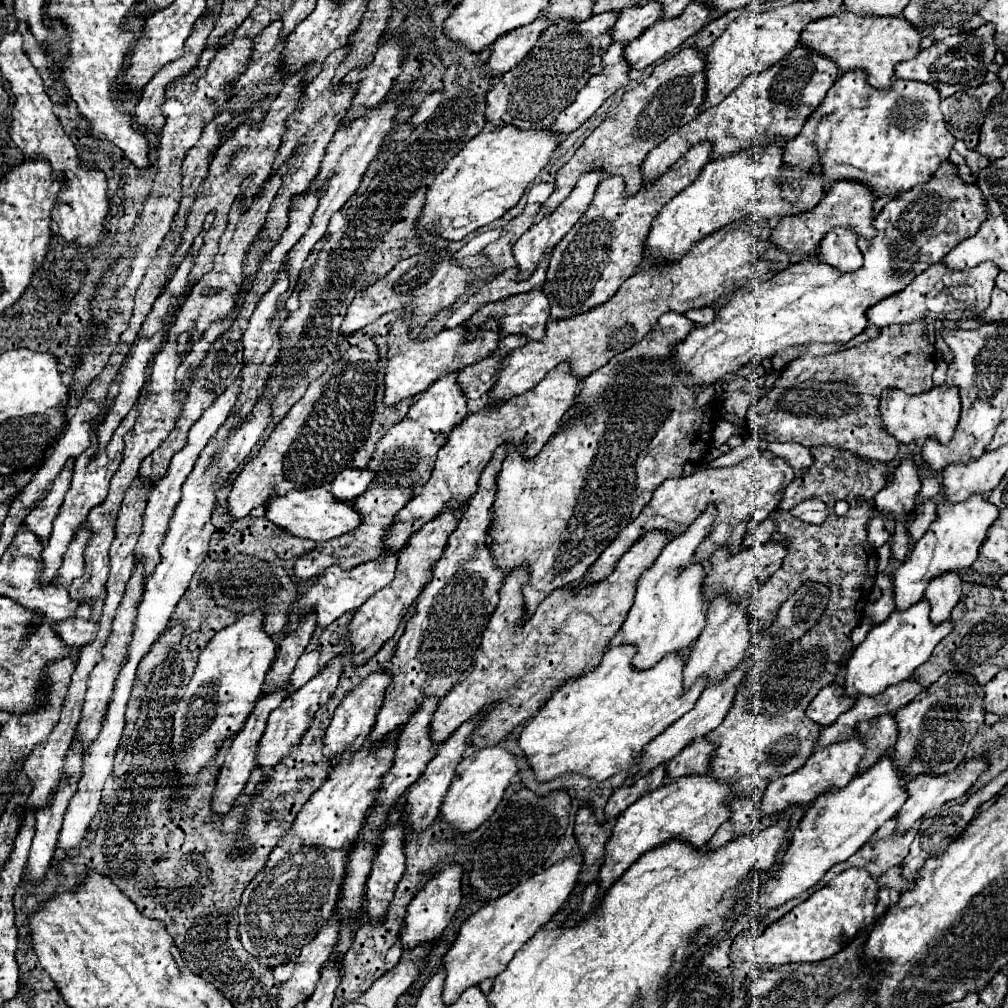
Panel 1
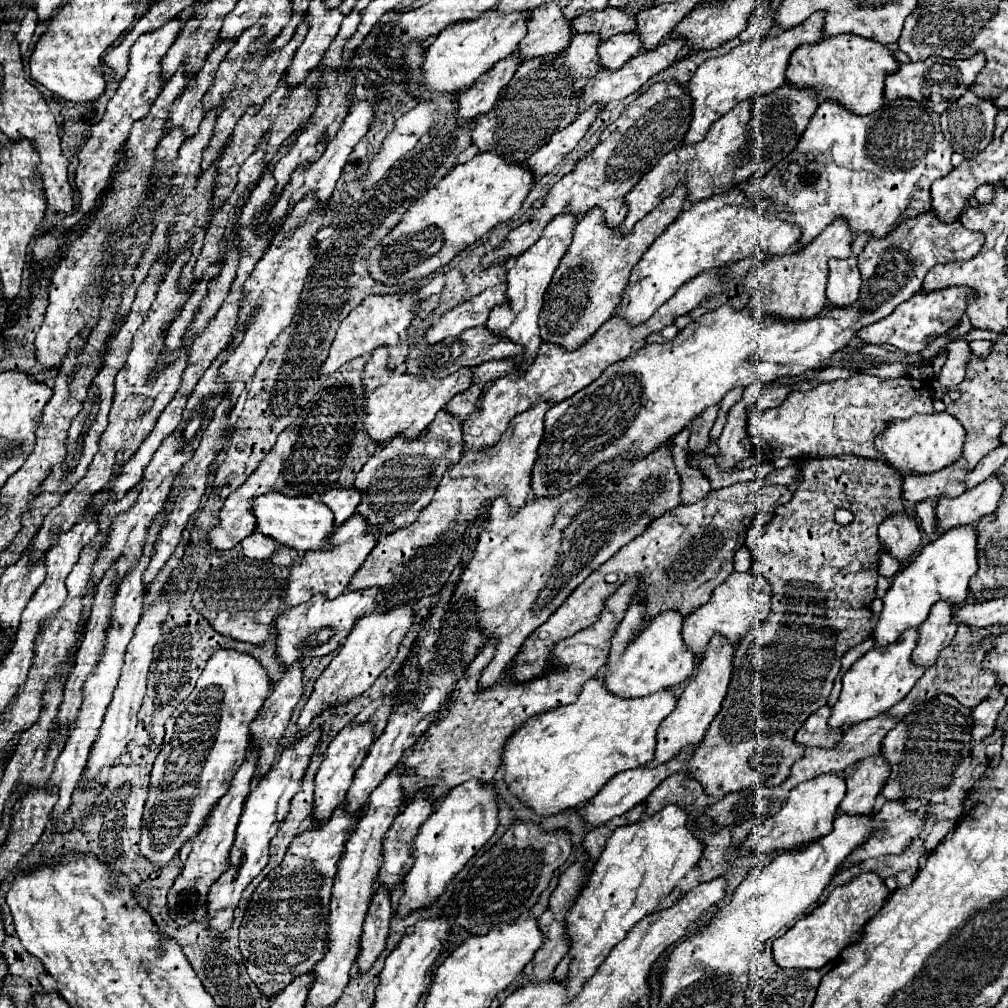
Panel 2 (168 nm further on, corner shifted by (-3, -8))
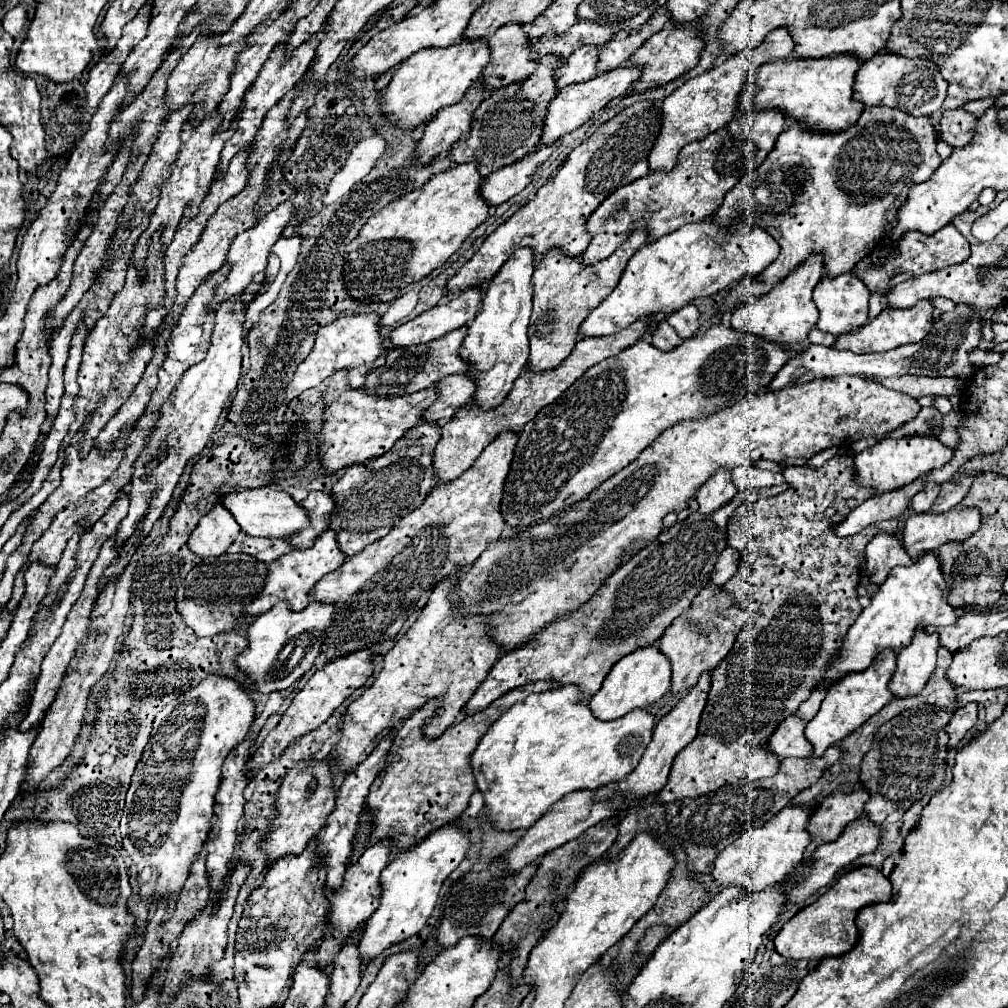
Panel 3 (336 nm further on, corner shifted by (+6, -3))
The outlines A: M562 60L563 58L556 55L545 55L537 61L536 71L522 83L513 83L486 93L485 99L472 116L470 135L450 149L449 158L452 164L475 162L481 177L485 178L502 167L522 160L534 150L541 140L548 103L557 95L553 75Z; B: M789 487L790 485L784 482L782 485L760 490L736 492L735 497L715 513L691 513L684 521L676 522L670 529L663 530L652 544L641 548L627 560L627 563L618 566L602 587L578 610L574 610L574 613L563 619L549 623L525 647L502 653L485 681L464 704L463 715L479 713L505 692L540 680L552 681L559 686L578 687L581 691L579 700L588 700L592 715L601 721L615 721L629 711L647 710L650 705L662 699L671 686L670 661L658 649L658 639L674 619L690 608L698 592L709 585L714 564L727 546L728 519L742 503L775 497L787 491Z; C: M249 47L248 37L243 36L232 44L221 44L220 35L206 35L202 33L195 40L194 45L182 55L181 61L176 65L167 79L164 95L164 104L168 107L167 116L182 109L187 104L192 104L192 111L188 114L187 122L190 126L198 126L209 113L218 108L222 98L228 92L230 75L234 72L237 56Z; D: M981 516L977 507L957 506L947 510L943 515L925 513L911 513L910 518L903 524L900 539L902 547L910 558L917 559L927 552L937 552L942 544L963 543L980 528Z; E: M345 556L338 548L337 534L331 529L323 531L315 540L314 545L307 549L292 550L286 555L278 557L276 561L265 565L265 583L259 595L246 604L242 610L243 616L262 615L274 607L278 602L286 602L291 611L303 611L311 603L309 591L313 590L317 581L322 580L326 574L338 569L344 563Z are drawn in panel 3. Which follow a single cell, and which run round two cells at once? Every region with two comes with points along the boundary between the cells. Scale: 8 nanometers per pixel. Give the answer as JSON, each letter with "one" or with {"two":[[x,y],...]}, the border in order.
{"A":"one","B":{"two":[[656,644],[646,645],[623,656],[607,673],[601,686],[588,700]]},"C":"one","D":"one","E":"one"}

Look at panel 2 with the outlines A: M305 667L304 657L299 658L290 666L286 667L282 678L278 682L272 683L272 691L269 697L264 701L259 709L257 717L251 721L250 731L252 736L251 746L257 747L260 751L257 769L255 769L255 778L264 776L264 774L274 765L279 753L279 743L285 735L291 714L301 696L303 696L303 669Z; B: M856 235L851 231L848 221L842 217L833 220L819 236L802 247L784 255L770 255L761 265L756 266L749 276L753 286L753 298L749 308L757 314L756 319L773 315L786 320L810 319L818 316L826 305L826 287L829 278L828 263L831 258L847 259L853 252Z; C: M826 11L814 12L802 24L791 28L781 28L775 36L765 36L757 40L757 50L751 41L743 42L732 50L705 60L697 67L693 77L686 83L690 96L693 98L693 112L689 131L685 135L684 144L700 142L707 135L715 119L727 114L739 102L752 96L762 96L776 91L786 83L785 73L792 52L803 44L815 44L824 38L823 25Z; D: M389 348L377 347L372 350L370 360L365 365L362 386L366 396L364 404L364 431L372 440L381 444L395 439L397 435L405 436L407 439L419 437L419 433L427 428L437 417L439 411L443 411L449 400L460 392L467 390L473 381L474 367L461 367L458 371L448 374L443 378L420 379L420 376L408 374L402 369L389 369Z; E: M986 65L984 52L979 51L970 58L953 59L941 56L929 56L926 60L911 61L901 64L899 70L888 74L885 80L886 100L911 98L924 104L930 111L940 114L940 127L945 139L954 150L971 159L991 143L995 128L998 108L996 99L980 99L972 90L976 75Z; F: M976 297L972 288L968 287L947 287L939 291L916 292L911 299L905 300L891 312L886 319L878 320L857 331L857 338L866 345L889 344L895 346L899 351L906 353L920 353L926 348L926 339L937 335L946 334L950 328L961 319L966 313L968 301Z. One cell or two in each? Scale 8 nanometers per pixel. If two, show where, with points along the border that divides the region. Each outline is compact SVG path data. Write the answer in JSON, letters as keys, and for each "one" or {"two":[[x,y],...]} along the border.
{"A":"one","B":"one","C":"one","D":"one","E":{"two":[[969,90],[967,89],[940,115]]},"F":"one"}

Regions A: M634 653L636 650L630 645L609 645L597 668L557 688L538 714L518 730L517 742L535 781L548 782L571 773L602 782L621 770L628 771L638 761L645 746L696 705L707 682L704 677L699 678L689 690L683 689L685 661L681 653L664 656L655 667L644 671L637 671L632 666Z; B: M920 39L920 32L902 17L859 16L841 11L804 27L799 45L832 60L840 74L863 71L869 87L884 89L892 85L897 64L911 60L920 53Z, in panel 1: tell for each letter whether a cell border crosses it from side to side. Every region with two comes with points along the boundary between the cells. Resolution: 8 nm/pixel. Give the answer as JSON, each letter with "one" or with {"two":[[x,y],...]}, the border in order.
{"A":"one","B":"one"}

